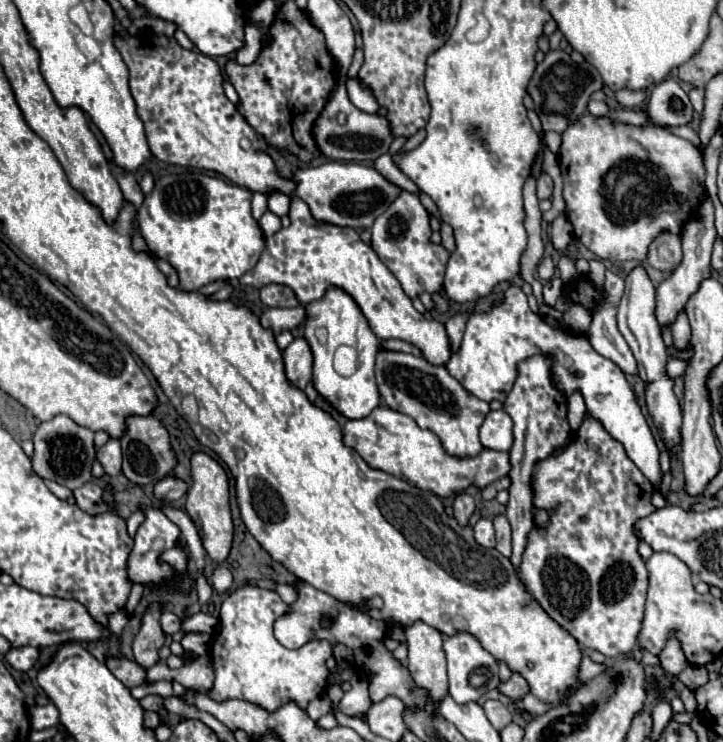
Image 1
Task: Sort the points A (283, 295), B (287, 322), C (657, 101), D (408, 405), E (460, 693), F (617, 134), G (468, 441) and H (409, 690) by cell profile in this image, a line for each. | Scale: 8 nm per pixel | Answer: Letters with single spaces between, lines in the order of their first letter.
A
B
C
D G
E
F
H

